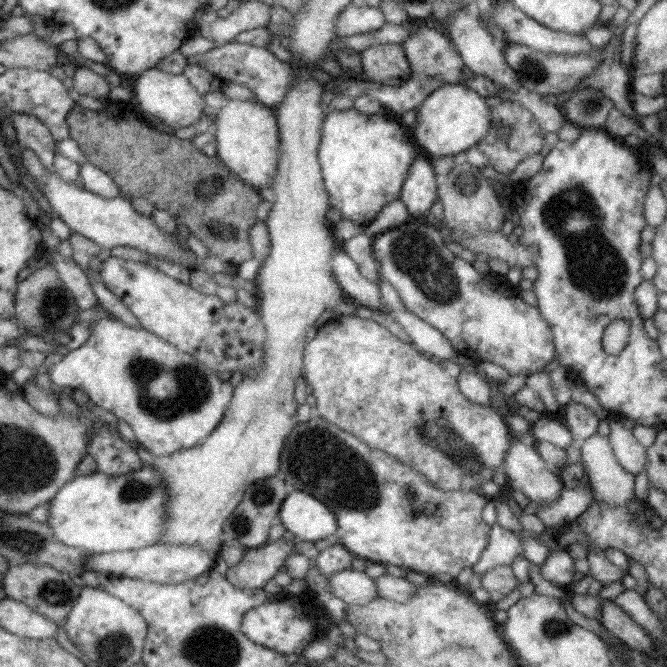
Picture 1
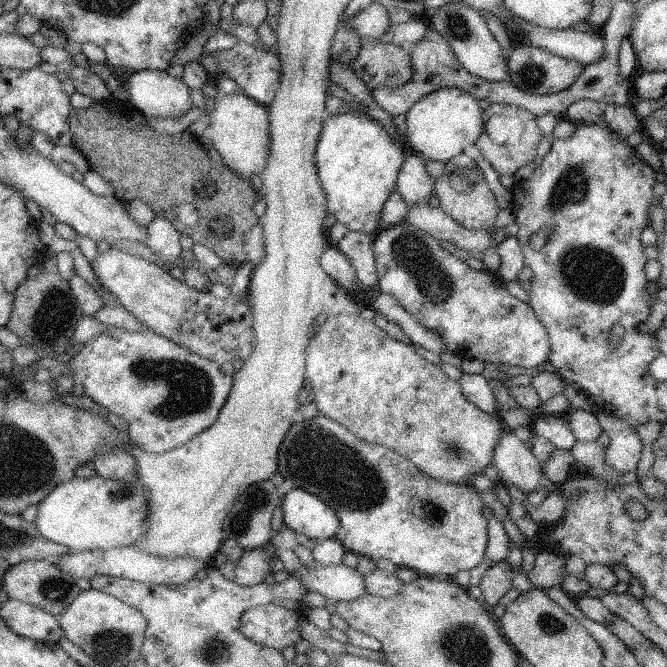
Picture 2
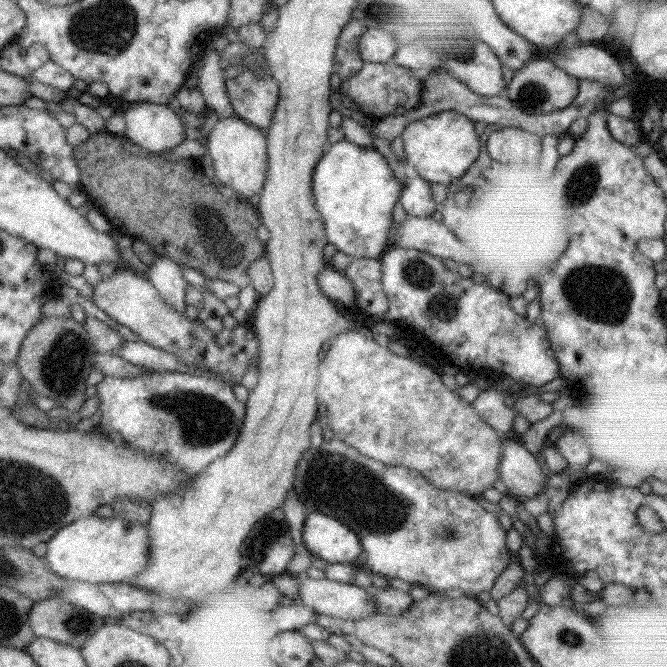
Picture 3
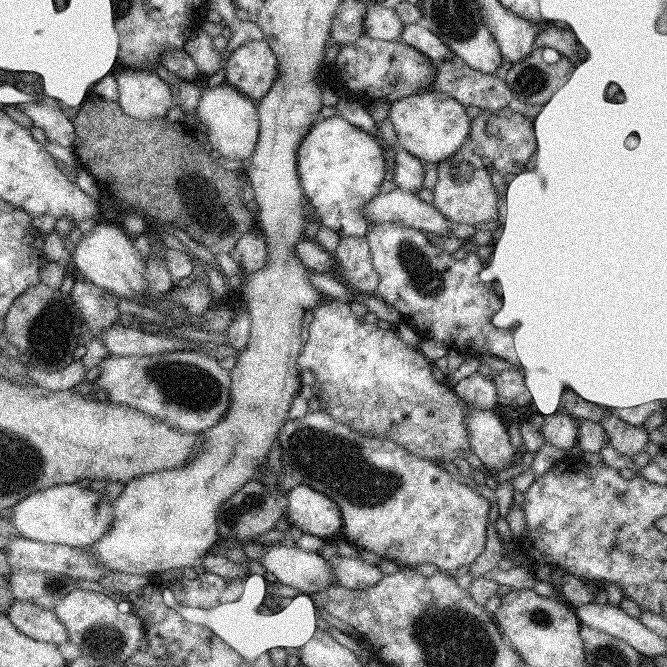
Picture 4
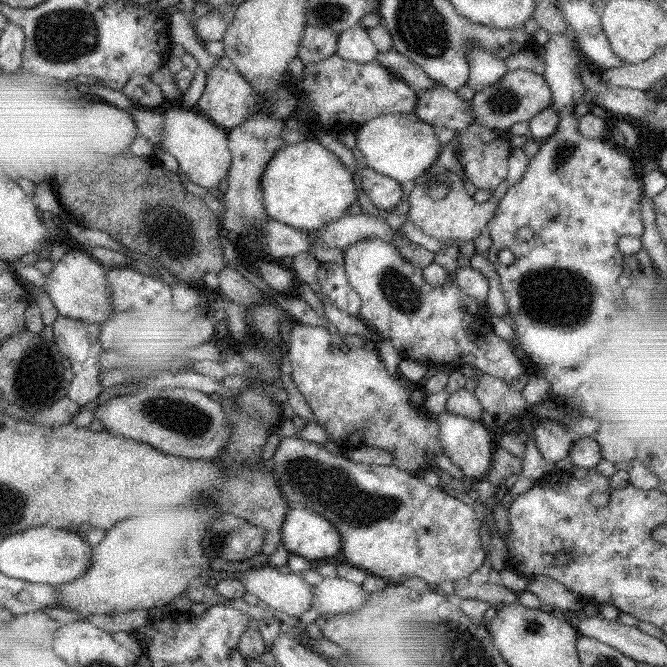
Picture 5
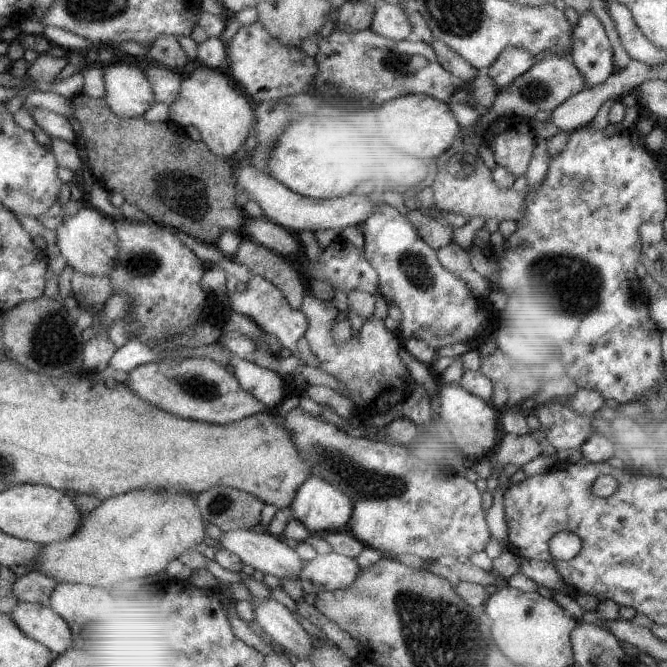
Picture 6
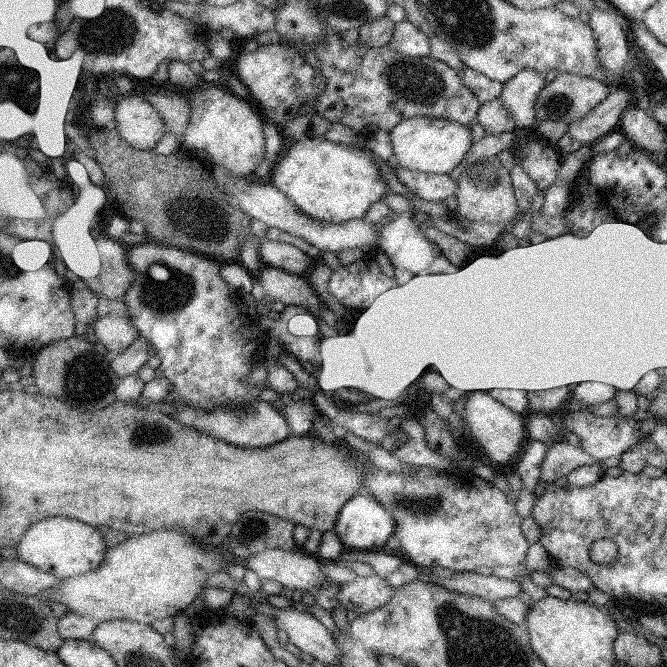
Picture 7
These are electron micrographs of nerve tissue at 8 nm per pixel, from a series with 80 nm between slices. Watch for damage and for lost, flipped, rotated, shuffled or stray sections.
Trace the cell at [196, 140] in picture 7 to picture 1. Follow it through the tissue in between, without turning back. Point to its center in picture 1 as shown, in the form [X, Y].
[248, 142]

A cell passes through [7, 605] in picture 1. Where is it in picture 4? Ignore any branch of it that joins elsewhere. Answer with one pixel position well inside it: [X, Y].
[42, 625]

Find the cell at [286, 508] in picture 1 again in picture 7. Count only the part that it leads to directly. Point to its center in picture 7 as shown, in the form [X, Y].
[362, 524]

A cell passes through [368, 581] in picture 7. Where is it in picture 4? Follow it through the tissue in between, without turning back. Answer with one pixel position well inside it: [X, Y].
[352, 574]

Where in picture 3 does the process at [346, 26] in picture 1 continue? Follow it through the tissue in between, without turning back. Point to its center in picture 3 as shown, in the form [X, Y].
[376, 46]

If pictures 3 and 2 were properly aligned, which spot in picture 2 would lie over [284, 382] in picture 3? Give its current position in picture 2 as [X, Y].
[271, 355]

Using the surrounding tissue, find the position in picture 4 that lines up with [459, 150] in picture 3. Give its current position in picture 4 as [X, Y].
[455, 130]

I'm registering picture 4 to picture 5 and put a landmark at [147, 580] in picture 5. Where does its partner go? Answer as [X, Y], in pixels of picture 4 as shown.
[151, 546]

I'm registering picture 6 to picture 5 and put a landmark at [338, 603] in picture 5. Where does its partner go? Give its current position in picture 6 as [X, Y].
[340, 579]

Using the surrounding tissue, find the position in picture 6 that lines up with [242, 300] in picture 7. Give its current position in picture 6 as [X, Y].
[214, 273]

